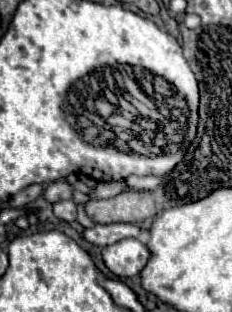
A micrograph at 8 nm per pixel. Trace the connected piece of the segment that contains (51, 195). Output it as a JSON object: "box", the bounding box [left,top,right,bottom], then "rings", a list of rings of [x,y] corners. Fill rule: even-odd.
{"box":[43,181,73,203],"rings":[[[53,181],[47,185],[43,197],[49,201],[49,203],[57,203],[57,201],[63,201],[63,199],[71,199],[73,195],[73,189],[67,181]]]}

